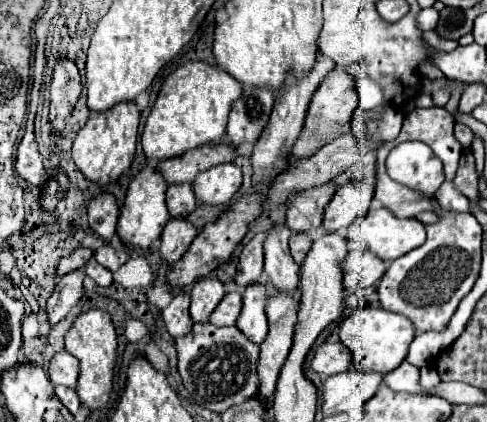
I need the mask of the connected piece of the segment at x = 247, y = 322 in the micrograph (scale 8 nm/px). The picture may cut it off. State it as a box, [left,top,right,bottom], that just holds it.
[237,282,269,344]

